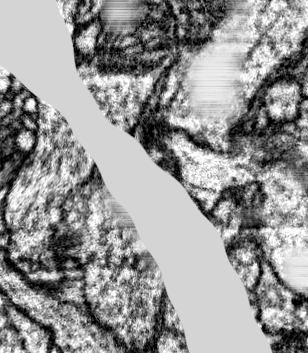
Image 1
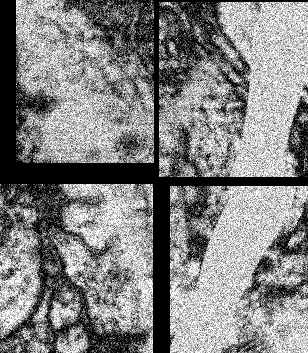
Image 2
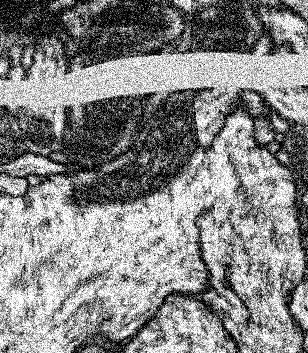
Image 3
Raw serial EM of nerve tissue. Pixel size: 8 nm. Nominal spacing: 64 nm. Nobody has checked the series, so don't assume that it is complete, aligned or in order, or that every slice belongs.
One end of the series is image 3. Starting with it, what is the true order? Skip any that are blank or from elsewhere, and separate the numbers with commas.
3, 1, 2

